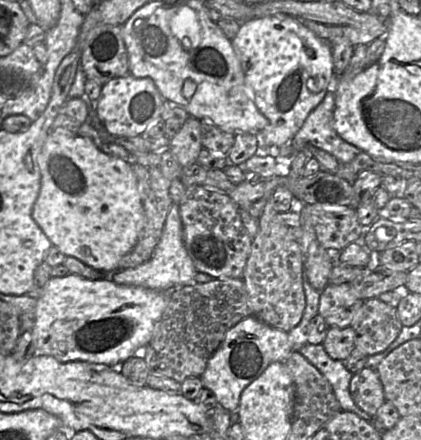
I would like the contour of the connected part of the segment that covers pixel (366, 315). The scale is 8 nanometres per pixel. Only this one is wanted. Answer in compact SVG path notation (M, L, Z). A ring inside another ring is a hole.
M378 298L366 299L350 326L355 332L355 348L365 356L386 350L403 327L395 305Z

